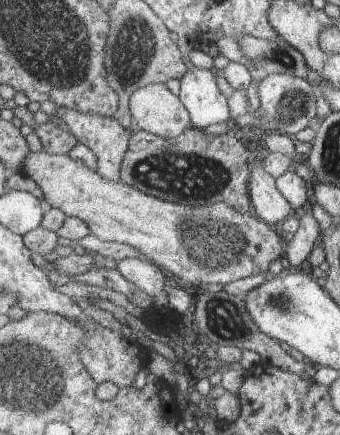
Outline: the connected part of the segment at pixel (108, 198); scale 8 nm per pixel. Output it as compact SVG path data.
M44 150L41 152L31 152L28 153L26 161L24 161L24 167L21 170L22 175L26 177L32 177L34 181L38 182L38 185L42 188L45 197L45 204L47 207L52 207L59 209L66 213L67 216L74 216L80 219L83 219L88 223L92 234L98 236L100 239L106 242L116 242L122 244L132 245L134 249L138 249L142 253L143 257L146 257L148 260L156 263L158 266L161 266L164 270L169 270L176 276L179 276L181 279L191 280L194 289L199 287L200 284L208 283L220 283L224 285L226 283L238 281L244 279L245 277L250 277L252 275L258 275L265 273L269 276L268 269L270 269L270 263L276 261L276 259L284 256L284 247L288 245L288 242L285 241L274 229L271 229L270 224L267 224L263 219L260 219L254 212L248 214L238 213L236 209L232 209L230 205L226 203L212 203L212 205L204 207L190 207L190 203L174 203L171 201L164 201L164 199L158 199L153 195L148 195L147 193L142 193L139 189L132 187L131 185L125 184L123 181L112 181L111 179L106 179L98 170L92 171L88 169L86 163L82 163L80 159L72 159L70 155L50 155Z

